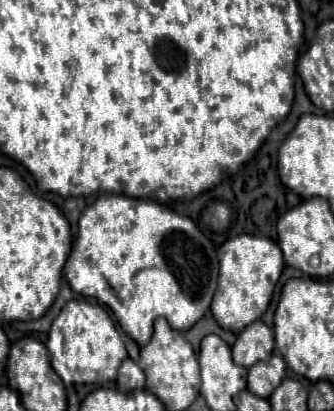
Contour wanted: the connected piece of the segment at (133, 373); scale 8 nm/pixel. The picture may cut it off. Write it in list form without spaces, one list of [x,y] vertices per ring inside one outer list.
[[[128,357],[120,365],[116,385],[120,391],[132,391],[132,389],[142,389],[144,387],[144,371]]]

